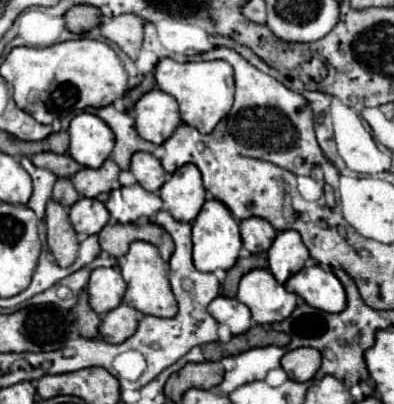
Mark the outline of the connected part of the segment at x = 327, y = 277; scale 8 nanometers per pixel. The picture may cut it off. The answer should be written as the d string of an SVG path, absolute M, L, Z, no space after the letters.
M305 266L285 282L285 288L317 310L341 312L345 308L343 284L333 272L325 272L319 266Z

